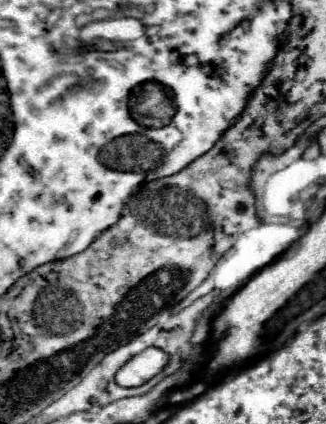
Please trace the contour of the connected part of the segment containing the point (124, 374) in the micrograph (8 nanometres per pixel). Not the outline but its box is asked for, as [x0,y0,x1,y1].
[114,347,168,387]

